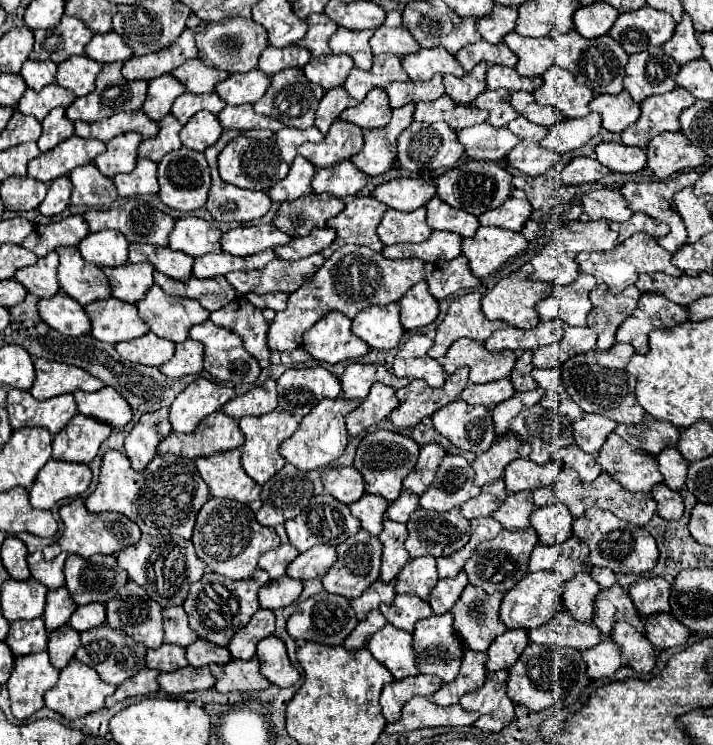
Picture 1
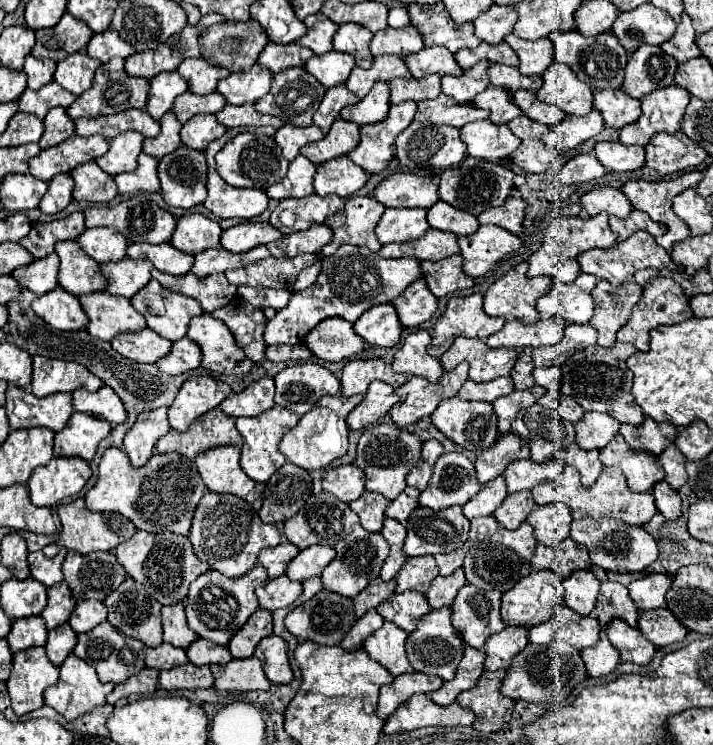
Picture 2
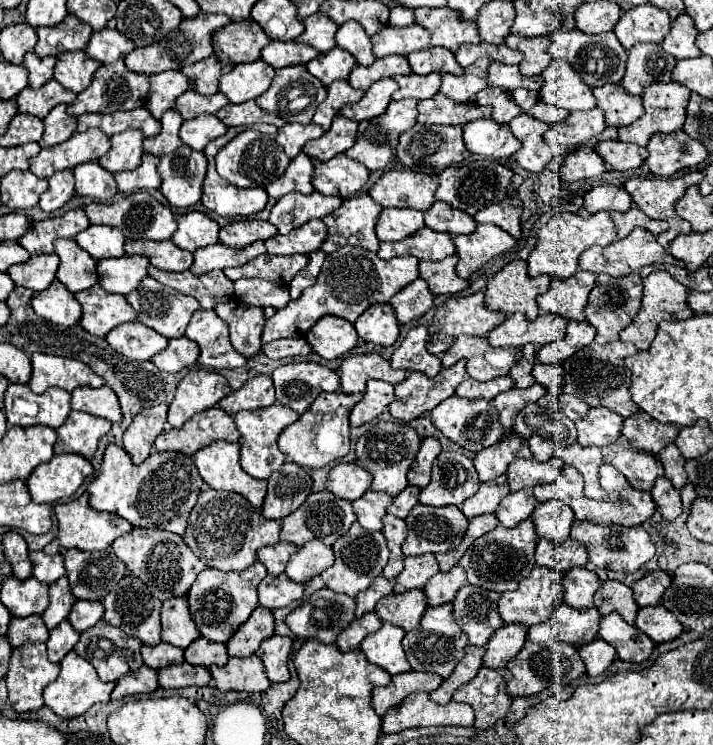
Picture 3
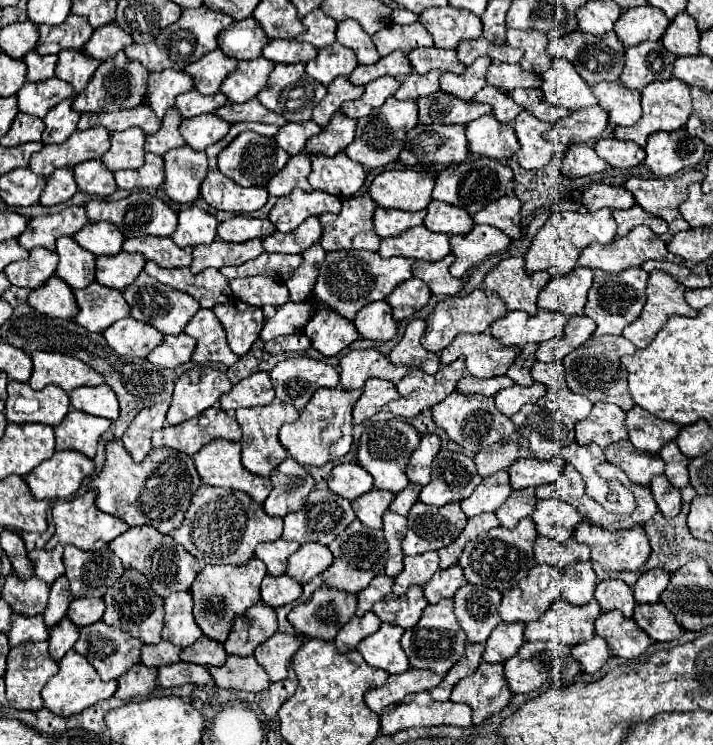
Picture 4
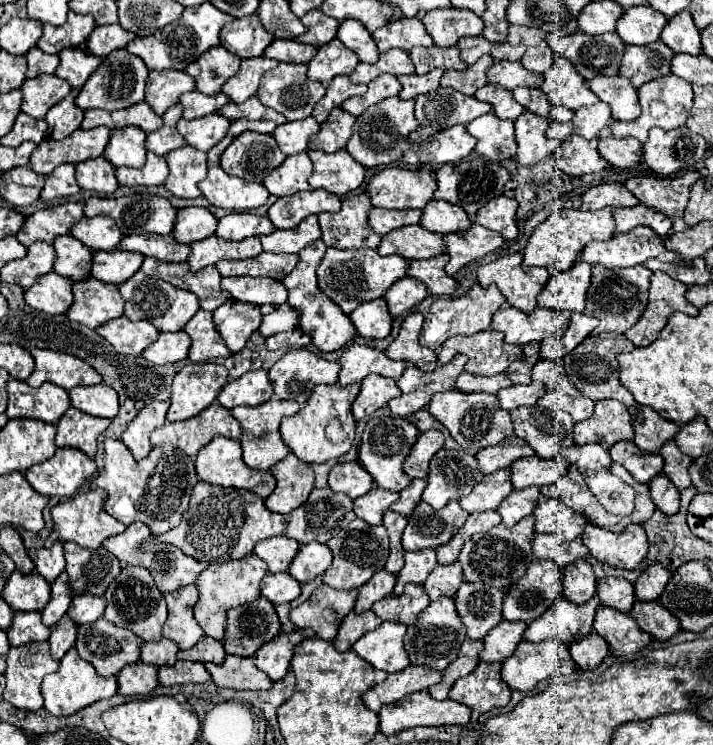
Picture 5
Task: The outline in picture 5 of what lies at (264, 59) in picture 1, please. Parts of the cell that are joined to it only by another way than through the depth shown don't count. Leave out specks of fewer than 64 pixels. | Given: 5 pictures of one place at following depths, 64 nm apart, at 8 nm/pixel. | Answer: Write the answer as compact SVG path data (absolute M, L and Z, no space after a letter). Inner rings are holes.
M274 40L272 46L268 46L264 52L266 58L274 58L278 62L296 62L296 64L308 64L308 60L312 60L314 54L316 54L314 46L296 40Z

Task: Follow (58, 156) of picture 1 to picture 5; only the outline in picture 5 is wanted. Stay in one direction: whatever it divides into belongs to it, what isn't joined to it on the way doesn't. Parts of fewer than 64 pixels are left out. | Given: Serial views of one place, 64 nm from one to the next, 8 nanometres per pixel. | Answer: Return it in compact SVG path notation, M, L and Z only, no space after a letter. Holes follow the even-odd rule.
M96 126L92 130L74 130L64 140L42 140L30 156L30 168L48 176L60 164L78 164L88 158L98 158L110 140L110 128Z

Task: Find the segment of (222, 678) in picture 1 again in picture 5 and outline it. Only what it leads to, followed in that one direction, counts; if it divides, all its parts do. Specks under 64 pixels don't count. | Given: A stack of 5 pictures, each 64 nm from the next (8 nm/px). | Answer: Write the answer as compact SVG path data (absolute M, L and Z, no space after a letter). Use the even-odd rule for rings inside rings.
M226 656L224 664L216 666L212 662L204 664L210 672L212 680L220 688L232 688L232 690L268 690L272 686L272 680L256 668L254 658L242 658L242 656Z

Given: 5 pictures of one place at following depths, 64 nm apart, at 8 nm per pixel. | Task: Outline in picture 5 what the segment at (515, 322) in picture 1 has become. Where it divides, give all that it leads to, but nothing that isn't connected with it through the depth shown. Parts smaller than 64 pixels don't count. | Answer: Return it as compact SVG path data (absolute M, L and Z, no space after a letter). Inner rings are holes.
M510 254L484 264L476 270L480 286L496 284L506 296L508 304L518 310L532 312L536 308L536 296L542 292L550 274L546 268L522 268L522 254Z

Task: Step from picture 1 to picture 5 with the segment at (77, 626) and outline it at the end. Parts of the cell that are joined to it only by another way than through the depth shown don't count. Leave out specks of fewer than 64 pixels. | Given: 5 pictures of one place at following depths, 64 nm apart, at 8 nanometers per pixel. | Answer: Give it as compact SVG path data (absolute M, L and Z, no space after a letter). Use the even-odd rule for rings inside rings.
M80 594L80 596L74 596L74 600L72 600L70 608L68 608L68 616L76 624L88 624L88 622L94 622L94 620L102 618L104 608L106 608L104 596Z

